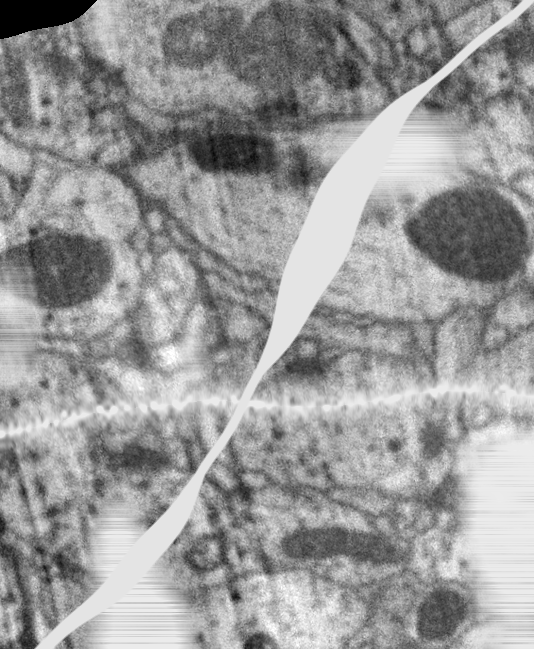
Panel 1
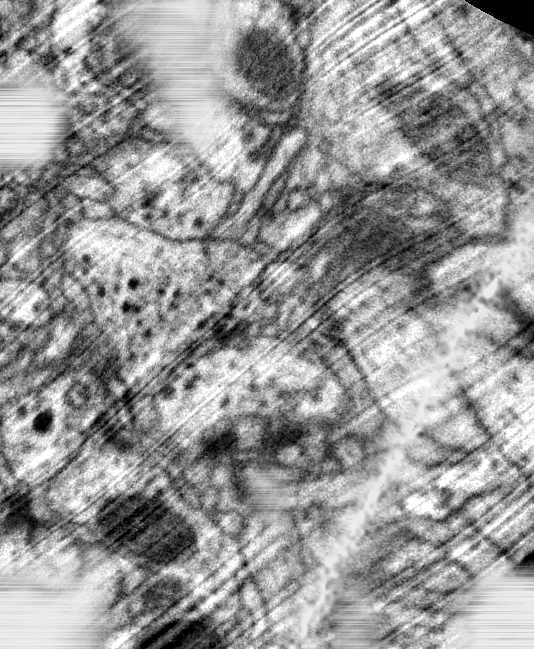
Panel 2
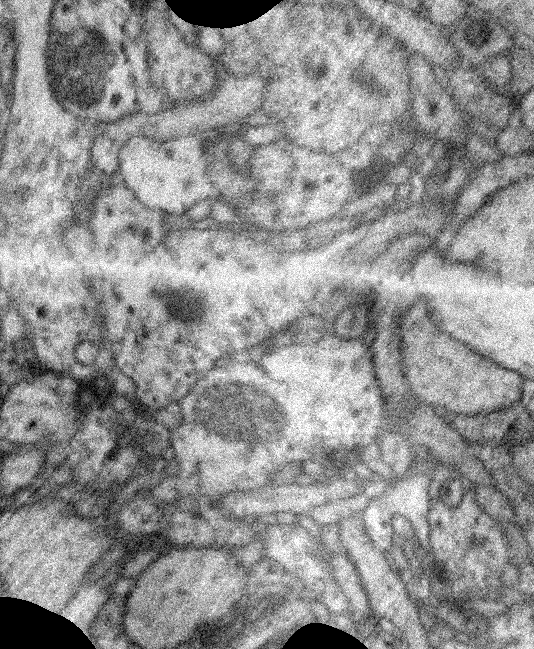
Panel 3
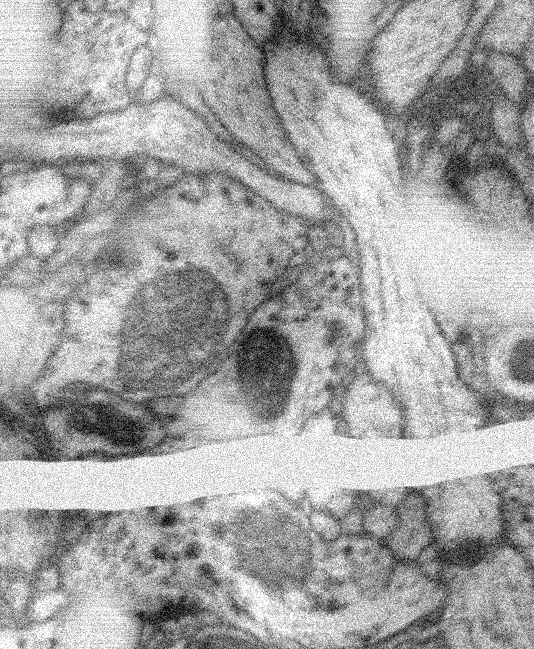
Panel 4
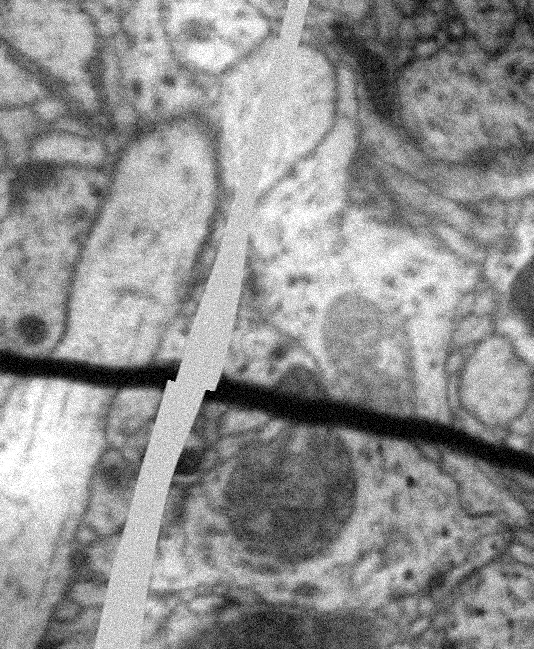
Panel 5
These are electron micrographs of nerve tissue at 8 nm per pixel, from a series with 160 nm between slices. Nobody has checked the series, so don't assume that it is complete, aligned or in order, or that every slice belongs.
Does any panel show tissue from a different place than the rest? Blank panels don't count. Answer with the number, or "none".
none

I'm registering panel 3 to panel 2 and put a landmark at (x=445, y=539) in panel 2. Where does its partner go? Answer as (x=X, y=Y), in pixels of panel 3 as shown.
(x=488, y=506)

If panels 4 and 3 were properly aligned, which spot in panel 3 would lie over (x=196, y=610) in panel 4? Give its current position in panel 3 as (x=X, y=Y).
(x=3, y=352)

